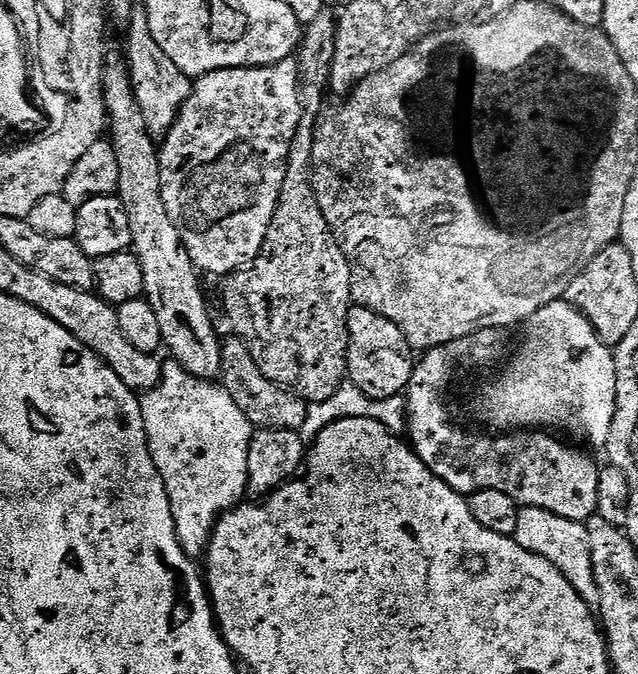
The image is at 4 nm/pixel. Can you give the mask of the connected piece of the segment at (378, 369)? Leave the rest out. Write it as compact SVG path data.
M353 306L348 310L347 379L370 399L389 399L407 389L414 367L414 350L406 342L402 330L386 317L369 308Z

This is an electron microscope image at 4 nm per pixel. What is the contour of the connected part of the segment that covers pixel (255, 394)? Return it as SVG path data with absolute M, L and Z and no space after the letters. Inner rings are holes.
M229 335L229 340L225 339L221 343L221 370L219 379L224 385L224 389L230 394L230 398L234 398L234 402L238 402L238 410L242 410L242 414L246 414L246 418L252 423L253 429L273 428L274 430L290 430L291 432L299 432L303 423L306 422L308 404L295 392L283 388L280 384L275 384L270 378L266 378L258 370L258 366L254 362L254 358L250 354L250 350L244 345L243 340L239 336Z

